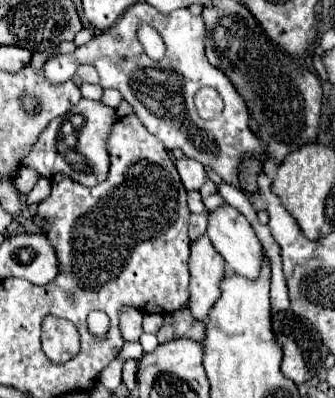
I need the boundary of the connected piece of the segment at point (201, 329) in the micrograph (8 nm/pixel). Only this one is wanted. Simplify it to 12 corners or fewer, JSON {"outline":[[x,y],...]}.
{"outline":[[189,309],[165,315],[159,343],[171,339],[203,341],[205,323],[195,321]]}

